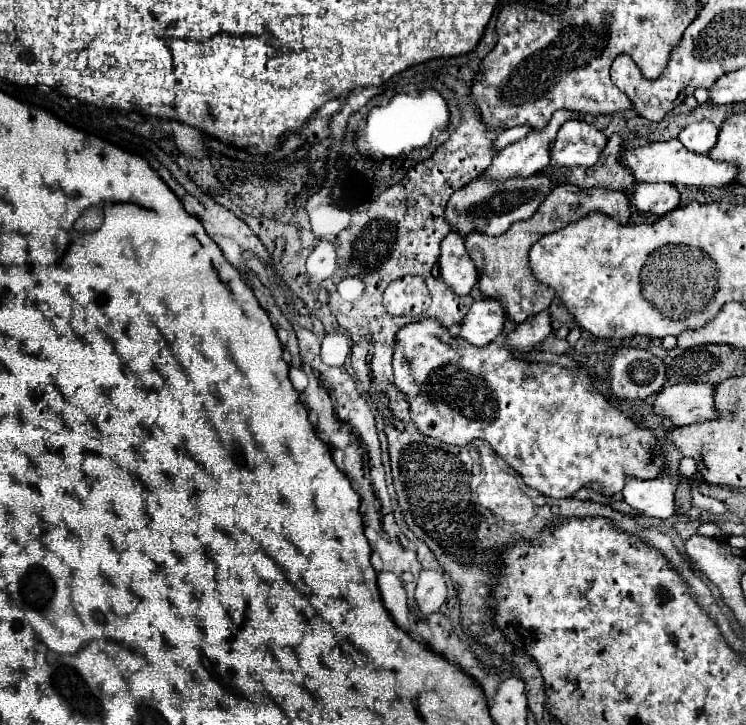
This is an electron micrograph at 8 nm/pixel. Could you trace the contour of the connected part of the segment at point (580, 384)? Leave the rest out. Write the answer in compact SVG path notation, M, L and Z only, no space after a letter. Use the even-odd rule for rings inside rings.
M424 318L422 322L406 324L398 330L394 380L406 394L412 422L422 434L459 447L476 438L490 442L498 456L502 456L502 460L512 466L528 486L540 490L544 496L570 498L582 486L598 484L602 494L610 498L624 488L624 478L628 474L642 480L658 476L658 470L650 470L650 464L654 462L654 446L660 448L654 430L636 424L628 414L612 406L610 400L592 386L584 368L570 370L560 364L524 362L508 348L496 344L476 348L460 336L450 336L436 318Z

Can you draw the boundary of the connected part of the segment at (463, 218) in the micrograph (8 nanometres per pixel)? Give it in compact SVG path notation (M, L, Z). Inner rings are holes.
M536 172L530 176L512 176L508 180L496 178L476 178L468 186L456 190L446 208L446 220L454 226L460 236L468 236L472 228L484 232L488 236L504 234L512 222L528 220L536 208L544 202L546 194L552 192L552 186L558 182L548 178L544 172Z

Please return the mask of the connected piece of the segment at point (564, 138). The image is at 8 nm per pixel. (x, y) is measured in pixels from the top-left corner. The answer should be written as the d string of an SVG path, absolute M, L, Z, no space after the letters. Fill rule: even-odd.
M568 120L552 146L552 166L594 166L608 138L602 130L584 120Z

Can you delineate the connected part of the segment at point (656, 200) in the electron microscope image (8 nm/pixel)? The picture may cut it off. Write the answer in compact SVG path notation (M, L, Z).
M660 182L660 184L638 184L632 194L632 204L642 214L664 216L680 206L680 192L676 186Z

